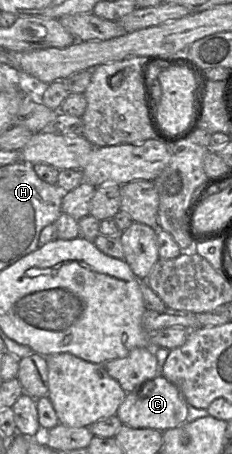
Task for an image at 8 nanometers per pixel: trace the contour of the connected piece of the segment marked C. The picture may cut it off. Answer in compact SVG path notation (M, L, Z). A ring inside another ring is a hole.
M162 374L146 383L141 391L126 394L116 413L121 423L134 429L150 428L160 432L184 424L187 420L189 404L180 389Z

